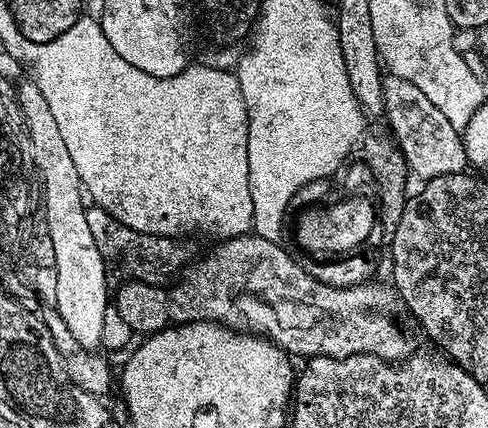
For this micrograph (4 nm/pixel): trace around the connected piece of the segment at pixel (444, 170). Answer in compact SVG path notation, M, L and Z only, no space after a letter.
M385 75L381 78L381 86L385 100L383 117L393 127L392 136L406 159L410 174L414 178L428 179L462 172L467 165L465 143L462 134L448 121L447 115L443 115L443 111L439 111L439 107L435 107L435 103L431 103L431 99L427 99L419 87L415 87L415 83L407 83L407 79Z

